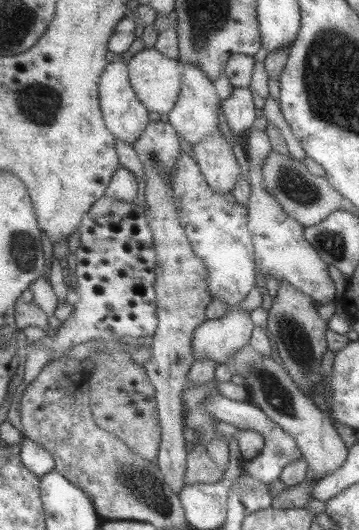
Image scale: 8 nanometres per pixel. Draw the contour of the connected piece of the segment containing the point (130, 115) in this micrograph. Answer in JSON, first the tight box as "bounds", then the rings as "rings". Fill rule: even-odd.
{"bounds":[98,57,149,145],"rings":[[[116,57],[105,66],[105,69],[100,73],[98,81],[98,99],[101,117],[103,117],[103,123],[107,131],[115,139],[119,139],[119,141],[123,141],[127,145],[137,141],[137,137],[139,137],[139,134],[149,121],[147,119],[149,111],[139,103],[139,99],[131,90],[127,75],[127,61],[122,61],[122,59]]]}

